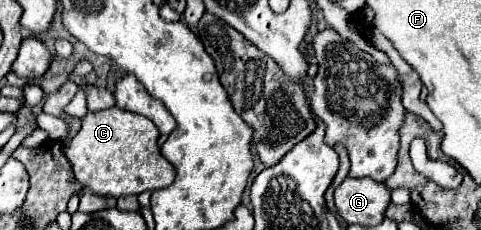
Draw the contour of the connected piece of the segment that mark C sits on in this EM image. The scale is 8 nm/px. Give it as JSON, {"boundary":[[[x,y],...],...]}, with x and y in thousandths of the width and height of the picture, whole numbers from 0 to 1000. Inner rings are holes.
{"boundary":[[[229,465],[204,491],[183,491],[170,517],[166,570],[146,604],[137,683],[150,717],[154,770],[191,839],[216,857],[287,848],[295,830],[324,830],[362,787],[366,735],[328,648],[324,543],[283,491],[249,465]]]}

